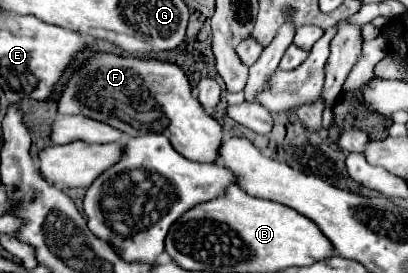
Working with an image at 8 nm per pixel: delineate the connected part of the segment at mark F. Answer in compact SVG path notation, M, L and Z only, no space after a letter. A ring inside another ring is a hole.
M95 53L85 63L83 69L75 71L75 75L69 79L59 99L59 115L79 115L79 113L85 117L93 117L97 121L105 121L127 135L139 135L141 131L163 133L177 153L199 163L215 163L219 147L223 143L223 127L219 125L217 119L207 115L201 103L191 95L191 85L185 73L173 63L163 63L155 59L135 59L135 57Z

